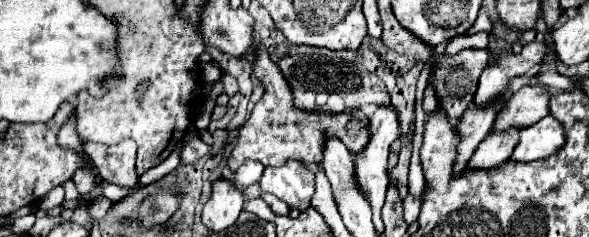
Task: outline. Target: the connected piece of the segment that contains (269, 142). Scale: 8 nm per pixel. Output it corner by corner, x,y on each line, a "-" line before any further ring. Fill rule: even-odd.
263,44
257,46
257,62
253,64
255,76
265,86
265,96
255,104
251,118
239,132
237,146
231,152
229,168
235,172
245,160
257,160
263,166
281,166
287,160
299,160
305,164
317,164
323,156
323,142
325,134
333,134
345,142
351,154
357,154
365,148
369,142
369,130
365,126
365,120
361,120
353,112
341,112
341,114
317,114
299,110
293,106
293,94
289,84
285,82
281,70
269,60
269,54

